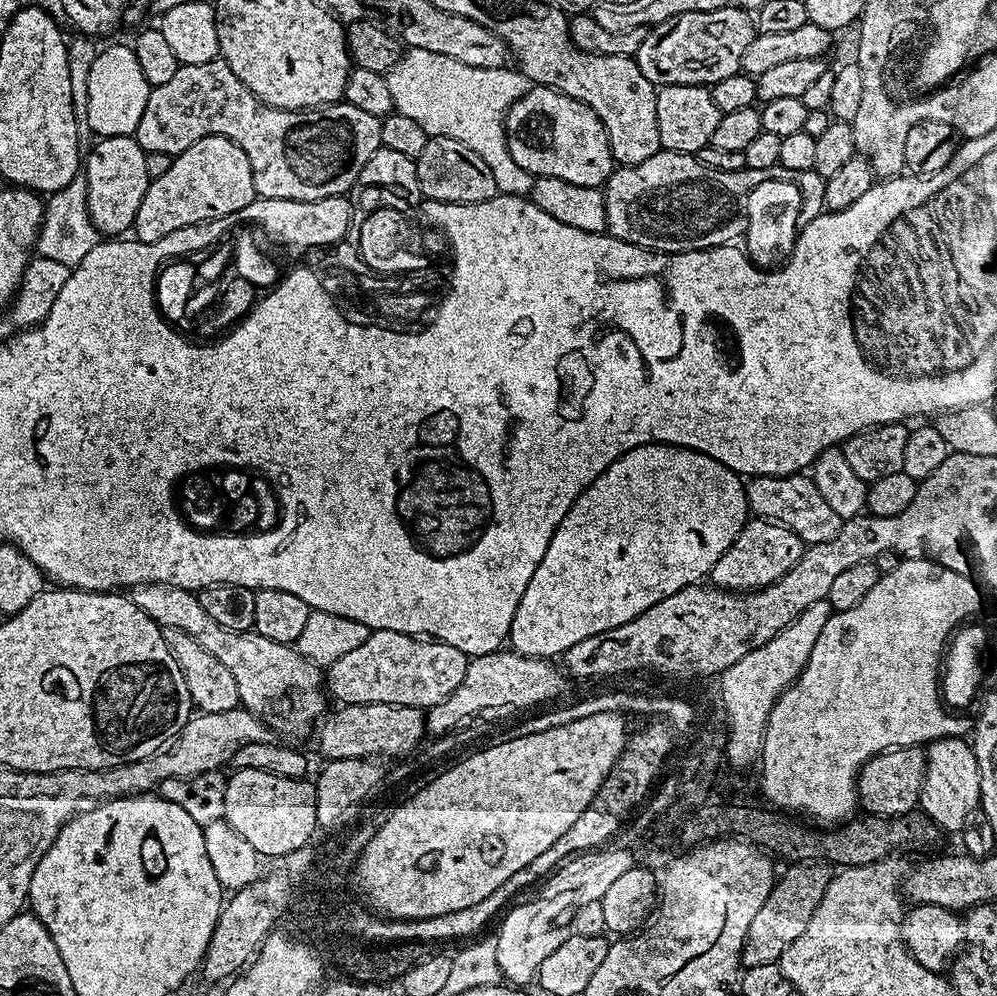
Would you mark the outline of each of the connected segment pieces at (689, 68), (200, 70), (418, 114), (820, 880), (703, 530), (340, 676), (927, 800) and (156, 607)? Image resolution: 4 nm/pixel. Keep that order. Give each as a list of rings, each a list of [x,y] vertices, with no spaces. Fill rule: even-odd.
[[[739,6],[705,12],[687,12],[675,20],[649,27],[638,46],[635,62],[653,86],[703,84],[711,86],[742,69],[742,54],[754,42],[758,29],[753,13]]]
[[[217,58],[201,64],[182,64],[174,78],[152,88],[134,135],[145,152],[160,151],[173,158],[185,152],[194,138],[225,136],[230,138],[230,142],[242,146],[242,154],[250,158],[250,170],[259,199],[321,200],[351,193],[352,183],[358,178],[362,166],[366,166],[366,162],[370,162],[372,155],[382,147],[380,121],[381,117],[366,114],[366,110],[343,102],[302,112],[271,108],[248,89],[246,82],[242,82],[242,78],[230,70],[225,60]]]
[[[408,48],[401,55],[400,63],[387,72],[386,79],[395,111],[406,114],[406,118],[418,122],[418,126],[422,126],[422,130],[426,130],[429,137],[445,136],[454,138],[454,142],[462,142],[462,146],[470,146],[470,150],[474,150],[474,154],[478,154],[478,158],[482,158],[482,162],[490,166],[497,193],[527,197],[531,193],[534,177],[532,173],[522,170],[518,162],[514,162],[508,149],[506,121],[513,104],[517,104],[528,92],[530,81],[524,77],[523,72],[511,72],[510,69],[511,67],[505,66],[494,70],[478,70],[474,66],[466,66],[466,62],[454,62],[454,58],[446,58],[446,54]]]
[[[799,861],[786,867],[788,868],[785,872],[777,877],[770,897],[766,898],[761,909],[757,911],[757,916],[750,922],[747,940],[743,943],[740,955],[741,965],[744,968],[770,965],[780,960],[782,954],[789,948],[790,942],[794,942],[795,938],[806,930],[834,875],[831,867],[823,861],[811,863]]]
[[[647,444],[622,454],[578,497],[574,506],[570,506],[566,518],[562,518],[558,530],[554,530],[554,538],[550,538],[550,546],[546,546],[546,554],[542,554],[542,562],[538,562],[538,570],[534,570],[530,586],[526,586],[522,602],[518,602],[518,610],[514,610],[514,622],[510,626],[507,639],[511,651],[529,658],[563,657],[564,653],[570,650],[570,646],[582,642],[582,638],[614,630],[638,618],[638,614],[650,610],[650,606],[662,602],[662,598],[682,590],[687,584],[703,581],[750,519],[745,485],[745,481],[726,466],[722,466],[722,462],[689,448],[677,448],[675,444]]]
[[[394,630],[369,631],[362,646],[342,654],[330,666],[332,692],[341,705],[393,704],[427,710],[438,706],[466,678],[469,656],[441,640],[402,634]]]
[[[943,736],[927,745],[925,760],[926,774],[920,791],[919,811],[928,815],[945,833],[959,833],[973,819],[972,811],[975,813],[980,806],[978,762],[972,753],[972,745],[958,736]]]
[[[137,584],[135,588],[131,589],[130,598],[134,602],[134,606],[138,606],[138,610],[142,610],[142,614],[146,614],[146,618],[150,618],[161,628],[182,630],[186,634],[190,634],[190,638],[194,638],[194,642],[198,642],[198,646],[202,646],[202,650],[210,650],[210,654],[214,654],[214,658],[218,658],[218,662],[222,662],[222,666],[226,666],[226,670],[230,670],[230,674],[234,674],[234,682],[238,682],[238,694],[243,708],[257,716],[273,733],[281,732],[284,736],[304,736],[311,728],[313,731],[314,722],[319,721],[325,715],[324,692],[320,689],[321,669],[317,665],[311,664],[301,652],[296,651],[295,647],[270,642],[270,638],[262,638],[254,630],[235,632],[226,630],[226,626],[218,626],[218,622],[214,622],[214,618],[210,618],[210,614],[206,614],[206,610],[202,610],[199,595],[195,592],[182,590],[182,586]]]

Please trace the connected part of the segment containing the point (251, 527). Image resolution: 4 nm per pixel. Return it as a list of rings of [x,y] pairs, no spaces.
[[[216,460],[184,468],[168,487],[168,500],[172,500],[172,512],[176,512],[181,526],[188,528],[192,536],[204,536],[204,540],[256,540],[259,536],[273,536],[278,526],[283,526],[286,514],[280,484],[257,464]]]

